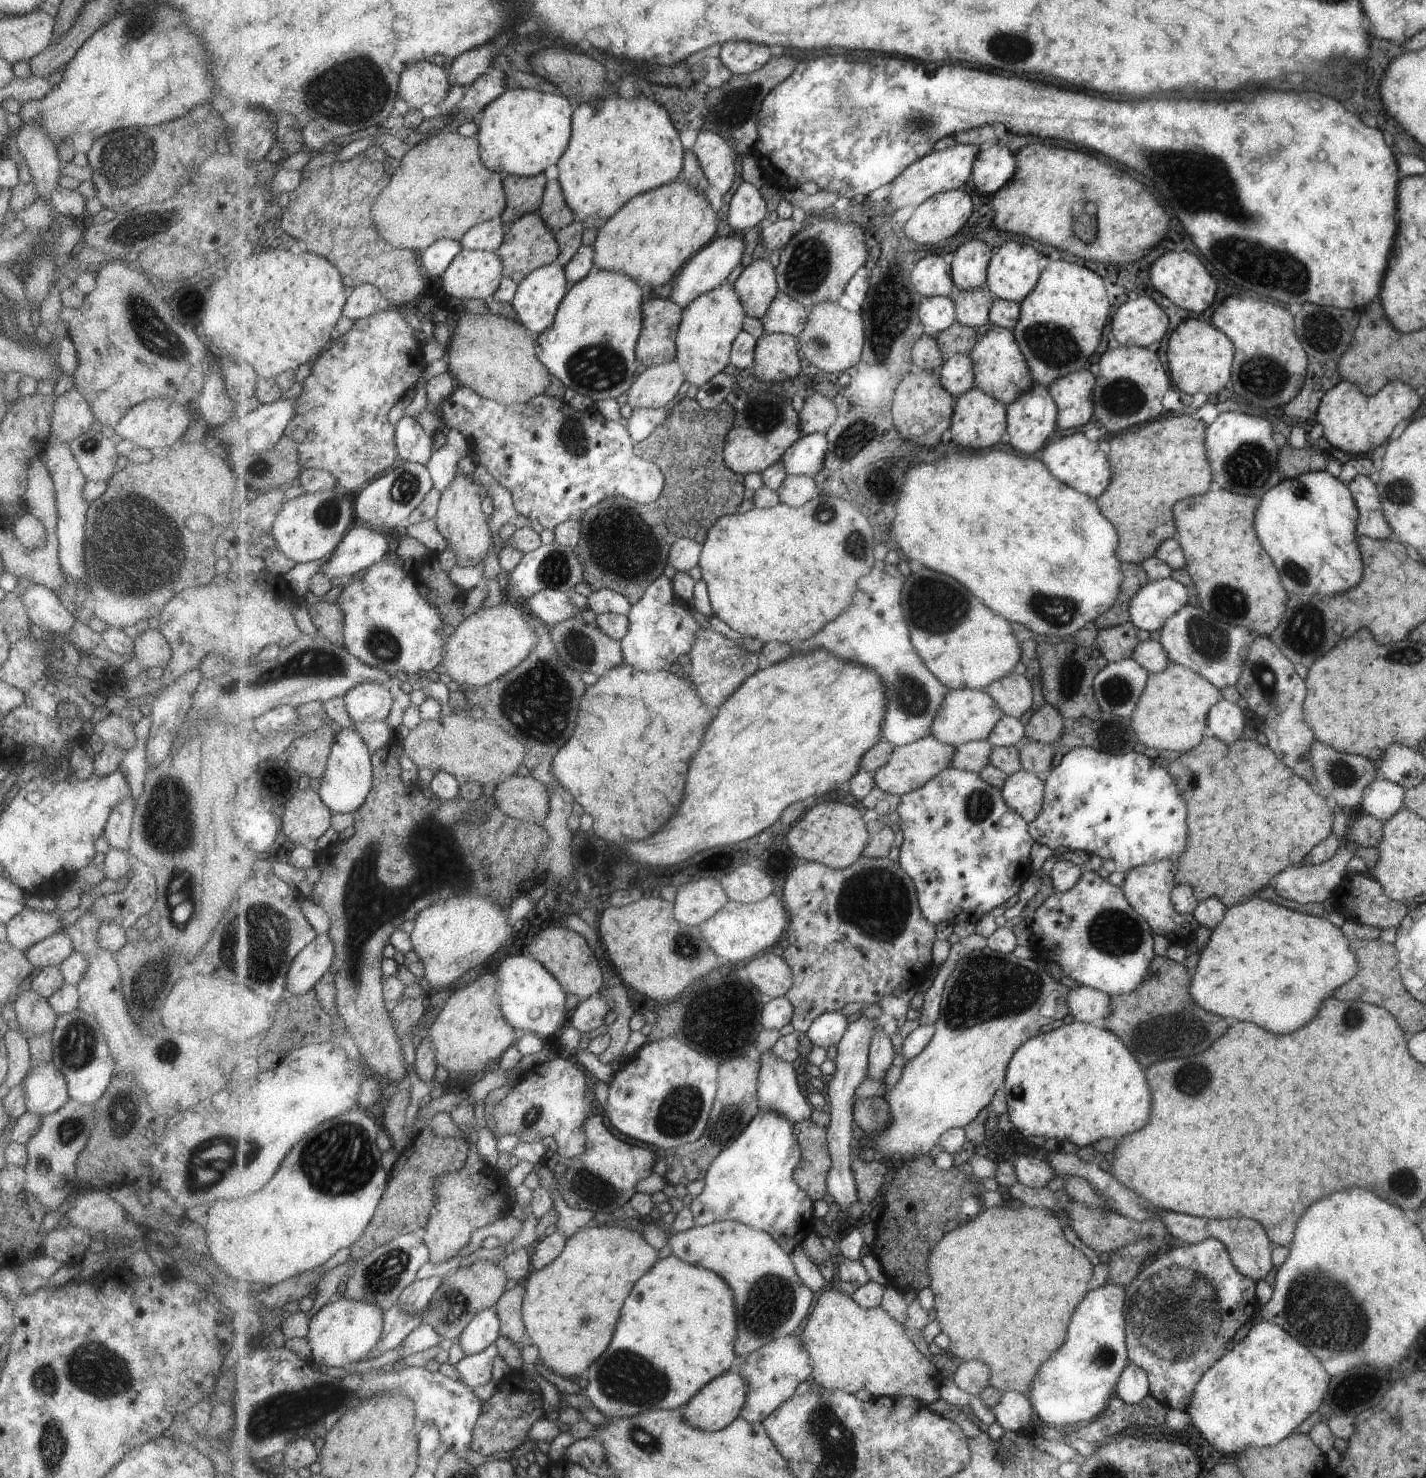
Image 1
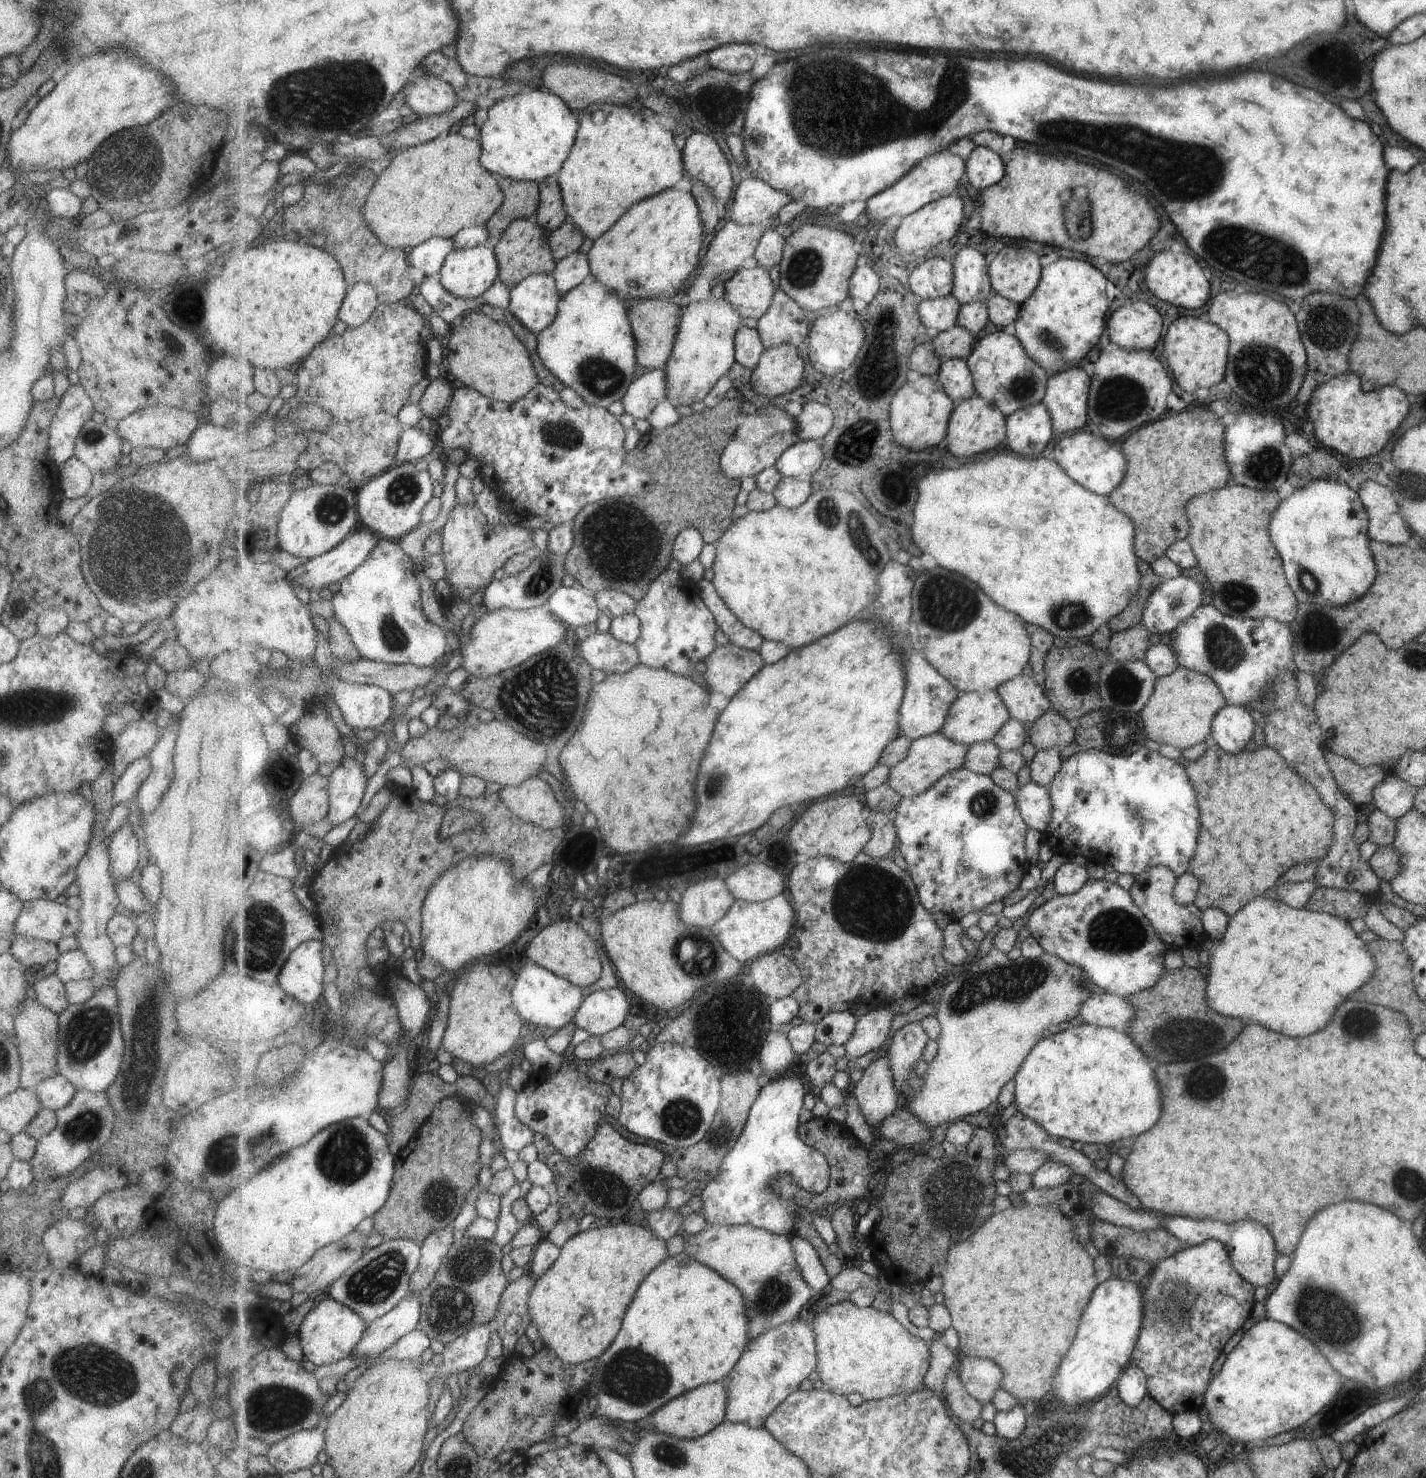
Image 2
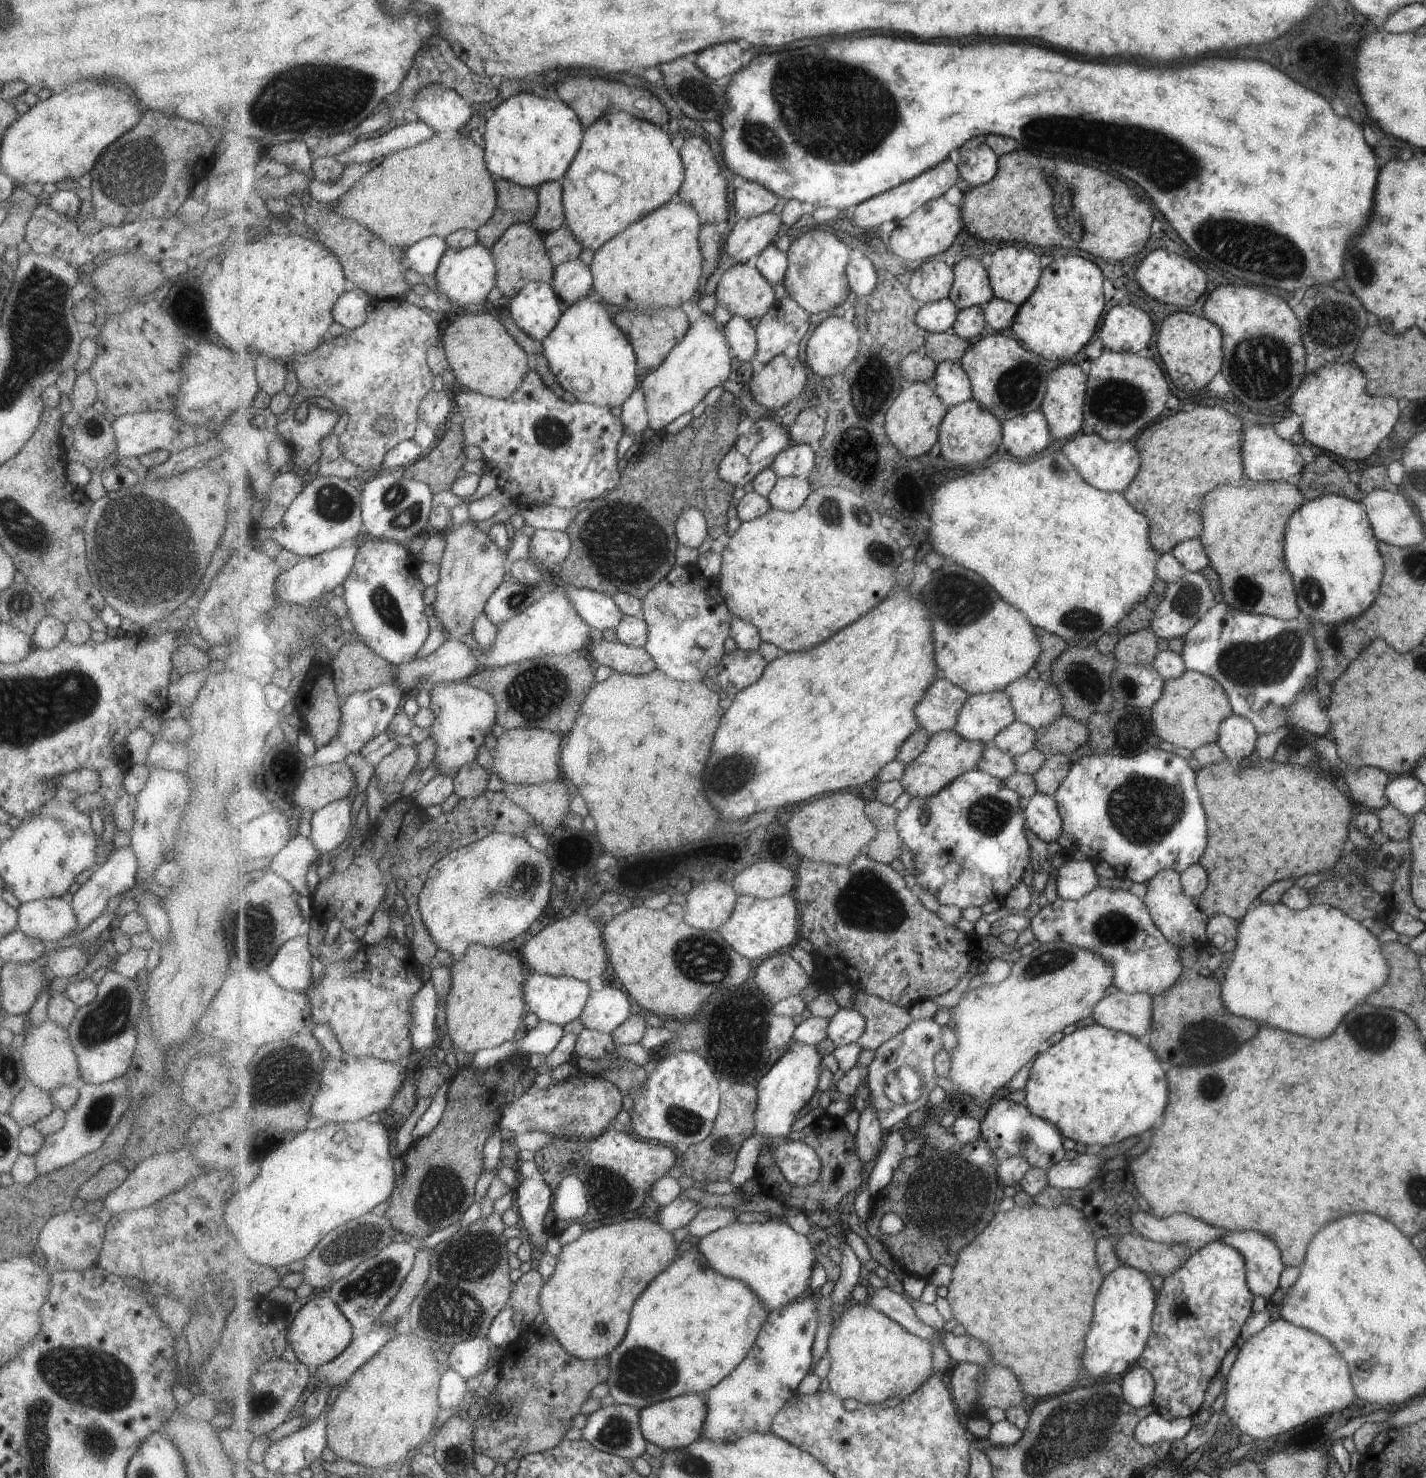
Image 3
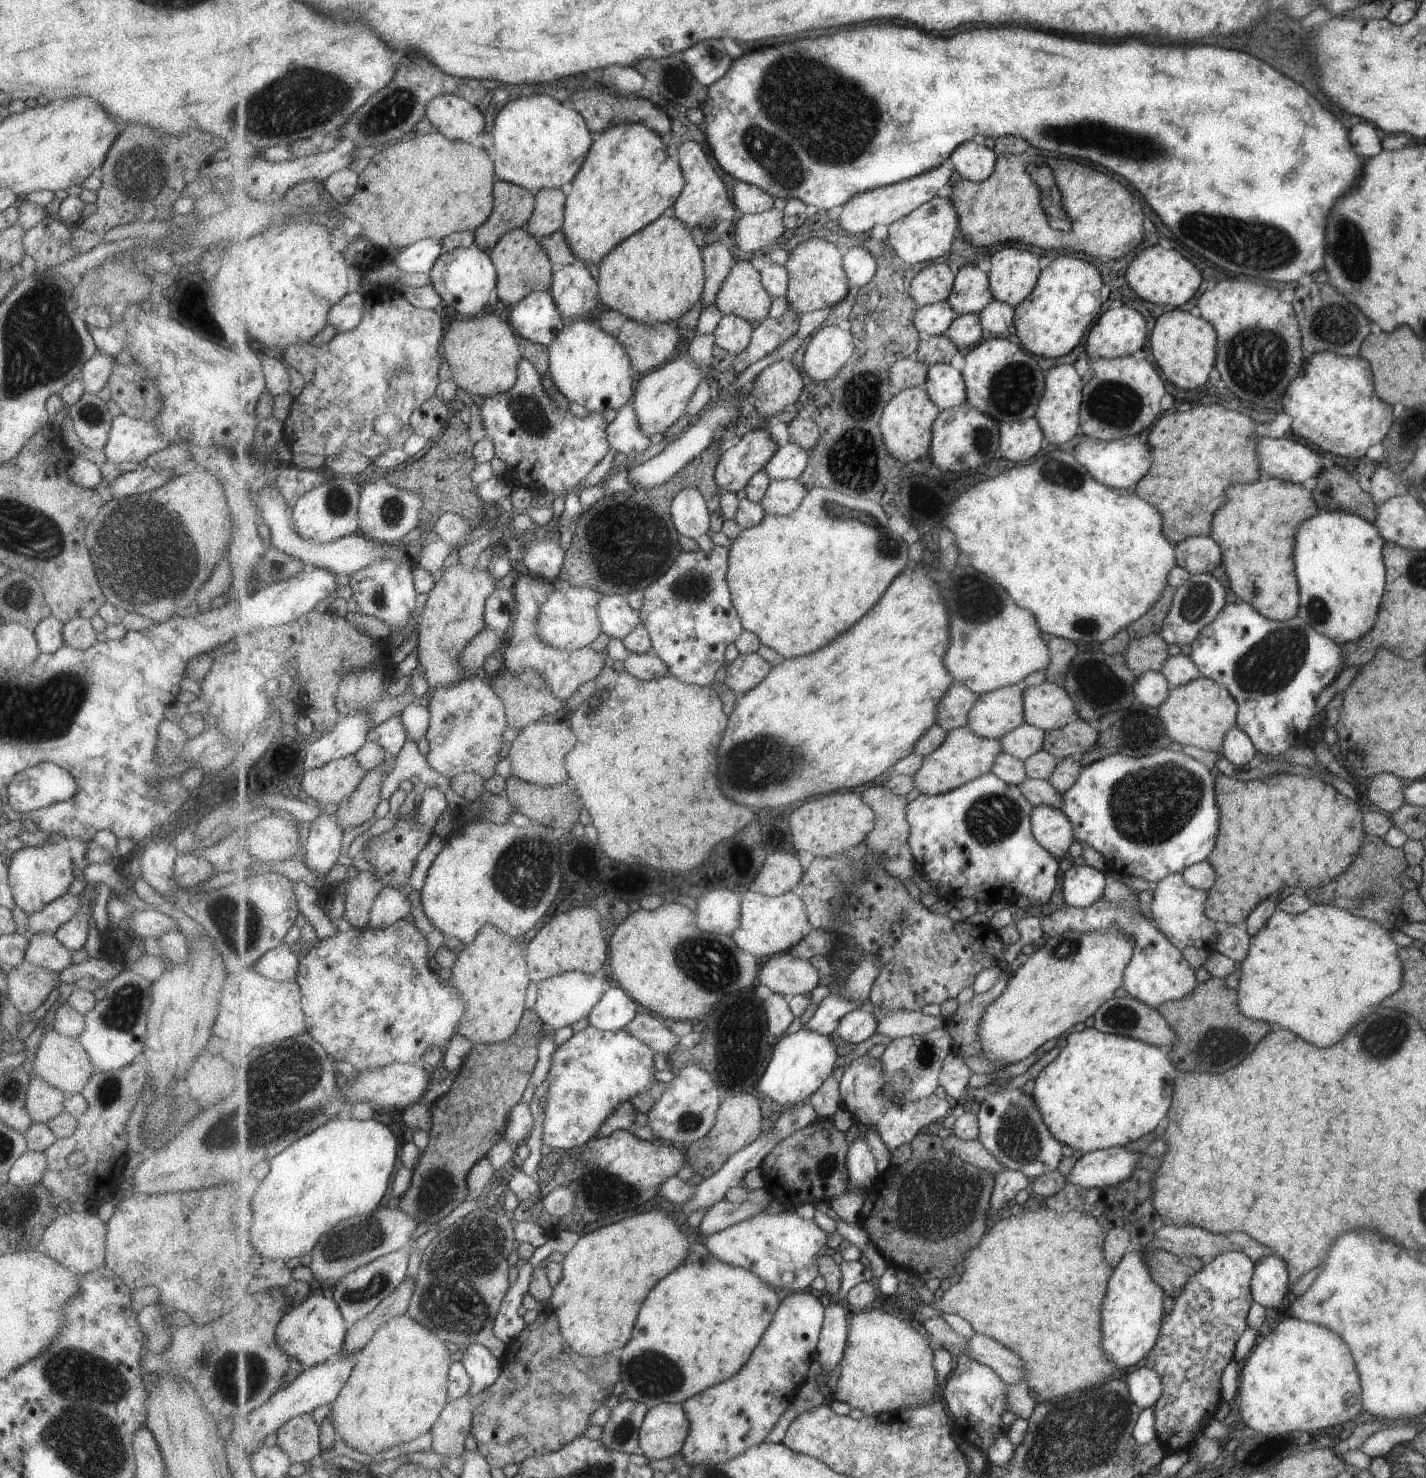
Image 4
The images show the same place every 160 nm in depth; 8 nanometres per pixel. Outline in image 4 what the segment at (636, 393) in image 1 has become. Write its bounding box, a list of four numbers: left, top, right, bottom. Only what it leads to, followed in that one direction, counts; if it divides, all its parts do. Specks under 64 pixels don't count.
[607,397,651,460]

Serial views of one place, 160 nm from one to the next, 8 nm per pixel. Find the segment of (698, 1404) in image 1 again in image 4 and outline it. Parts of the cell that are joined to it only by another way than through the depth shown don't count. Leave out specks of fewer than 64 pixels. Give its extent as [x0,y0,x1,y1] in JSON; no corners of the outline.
[640,1403,690,1462]

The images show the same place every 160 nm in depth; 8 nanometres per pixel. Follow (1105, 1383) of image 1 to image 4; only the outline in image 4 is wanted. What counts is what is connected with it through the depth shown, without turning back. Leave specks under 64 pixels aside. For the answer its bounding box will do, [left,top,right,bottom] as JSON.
[1100,1250,1163,1370]

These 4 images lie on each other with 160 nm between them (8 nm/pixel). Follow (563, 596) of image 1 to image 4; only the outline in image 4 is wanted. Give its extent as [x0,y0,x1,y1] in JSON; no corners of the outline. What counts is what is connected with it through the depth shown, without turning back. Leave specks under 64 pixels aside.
[598,595,643,639]

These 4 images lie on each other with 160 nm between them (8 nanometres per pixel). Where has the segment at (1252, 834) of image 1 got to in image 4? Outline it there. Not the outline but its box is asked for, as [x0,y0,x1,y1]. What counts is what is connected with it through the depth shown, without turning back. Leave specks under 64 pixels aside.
[1204,773,1364,925]

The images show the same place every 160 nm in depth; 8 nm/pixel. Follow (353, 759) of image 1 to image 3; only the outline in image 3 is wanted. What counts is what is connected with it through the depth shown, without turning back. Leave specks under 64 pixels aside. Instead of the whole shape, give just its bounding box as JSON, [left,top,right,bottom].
[311,799,351,854]

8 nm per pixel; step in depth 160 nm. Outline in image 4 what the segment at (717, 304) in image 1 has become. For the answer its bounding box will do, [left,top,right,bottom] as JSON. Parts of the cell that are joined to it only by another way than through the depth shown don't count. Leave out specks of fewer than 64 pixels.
[634,354,711,436]

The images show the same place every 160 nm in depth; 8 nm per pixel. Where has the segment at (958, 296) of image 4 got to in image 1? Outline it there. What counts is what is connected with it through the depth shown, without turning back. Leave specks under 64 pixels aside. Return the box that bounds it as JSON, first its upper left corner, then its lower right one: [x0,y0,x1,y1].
[952,240,994,291]

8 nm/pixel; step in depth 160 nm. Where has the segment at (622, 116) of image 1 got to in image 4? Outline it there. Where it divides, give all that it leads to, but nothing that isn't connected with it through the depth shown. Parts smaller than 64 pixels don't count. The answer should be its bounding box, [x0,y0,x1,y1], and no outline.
[563,123,686,267]

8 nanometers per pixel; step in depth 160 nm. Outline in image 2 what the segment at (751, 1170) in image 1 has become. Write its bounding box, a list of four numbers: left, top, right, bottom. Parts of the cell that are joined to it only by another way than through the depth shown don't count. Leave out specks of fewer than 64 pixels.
[701,1070,832,1237]

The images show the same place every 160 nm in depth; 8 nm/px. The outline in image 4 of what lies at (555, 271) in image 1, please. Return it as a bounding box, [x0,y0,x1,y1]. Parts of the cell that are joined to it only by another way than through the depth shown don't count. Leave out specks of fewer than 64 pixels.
[510,291,567,346]

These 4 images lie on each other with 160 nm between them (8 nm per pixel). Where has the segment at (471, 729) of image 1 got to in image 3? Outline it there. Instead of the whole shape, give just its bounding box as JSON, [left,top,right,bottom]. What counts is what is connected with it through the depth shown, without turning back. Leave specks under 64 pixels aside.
[376,728,563,791]

